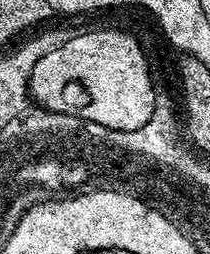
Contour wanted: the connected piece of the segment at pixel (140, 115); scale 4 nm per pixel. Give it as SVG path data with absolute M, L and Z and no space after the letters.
M80 30L61 47L37 61L30 81L30 97L38 106L63 115L88 119L108 132L139 127L151 111L153 71L135 35L127 31Z

